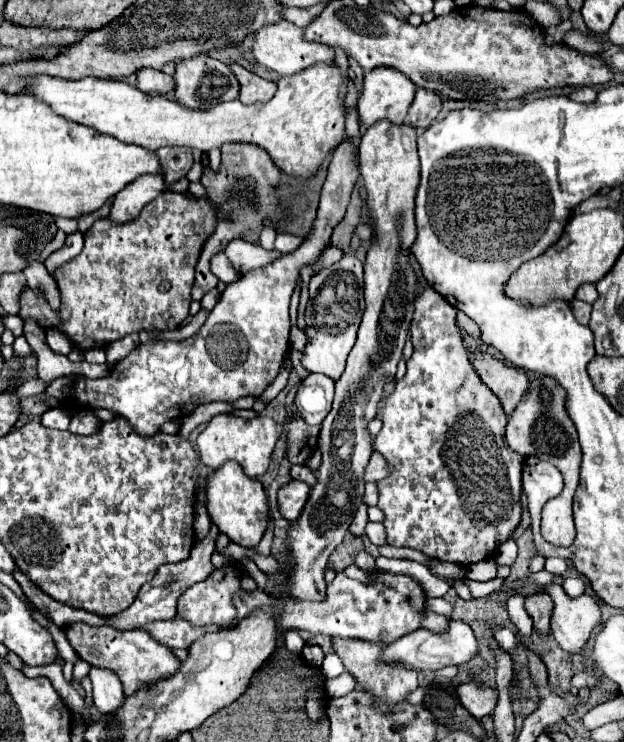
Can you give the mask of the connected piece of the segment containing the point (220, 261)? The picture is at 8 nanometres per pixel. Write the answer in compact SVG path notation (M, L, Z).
M224 252L214 254L214 258L210 260L210 272L212 272L218 280L222 280L222 282L226 282L226 284L230 284L230 282L234 282L234 280L238 278L238 272L234 270L232 262L228 260L228 256L226 256Z

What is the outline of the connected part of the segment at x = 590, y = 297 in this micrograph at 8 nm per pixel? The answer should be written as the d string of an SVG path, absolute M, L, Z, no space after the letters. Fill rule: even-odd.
M582 284L576 292L576 298L582 300L582 302L588 302L592 304L596 298L598 298L598 292L596 292L596 286L594 284Z

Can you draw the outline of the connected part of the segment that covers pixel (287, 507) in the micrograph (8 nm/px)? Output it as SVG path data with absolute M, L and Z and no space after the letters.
M290 480L278 490L278 508L288 522L294 522L300 516L308 500L308 492L310 492L310 486L304 484L302 480Z

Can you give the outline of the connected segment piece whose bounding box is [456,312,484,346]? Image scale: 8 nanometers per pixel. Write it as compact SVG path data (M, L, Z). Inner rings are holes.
M458 312L458 318L456 318L456 320L458 320L458 326L464 328L464 330L478 342L478 346L484 346L482 340L480 340L480 328L474 324L472 318L468 318L464 312Z

